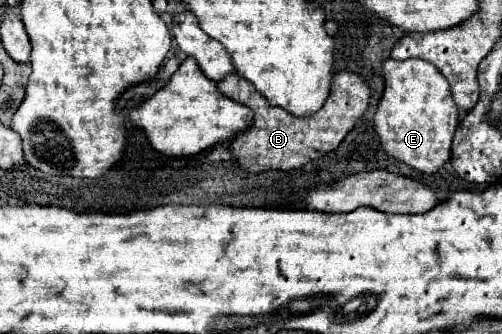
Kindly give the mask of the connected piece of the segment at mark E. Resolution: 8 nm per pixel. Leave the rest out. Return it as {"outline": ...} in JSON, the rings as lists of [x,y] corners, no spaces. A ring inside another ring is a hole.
{"outline":[[[421,59],[383,63],[385,91],[373,117],[375,131],[387,155],[423,173],[437,173],[451,157],[451,141],[459,125],[459,109],[441,71]]]}

